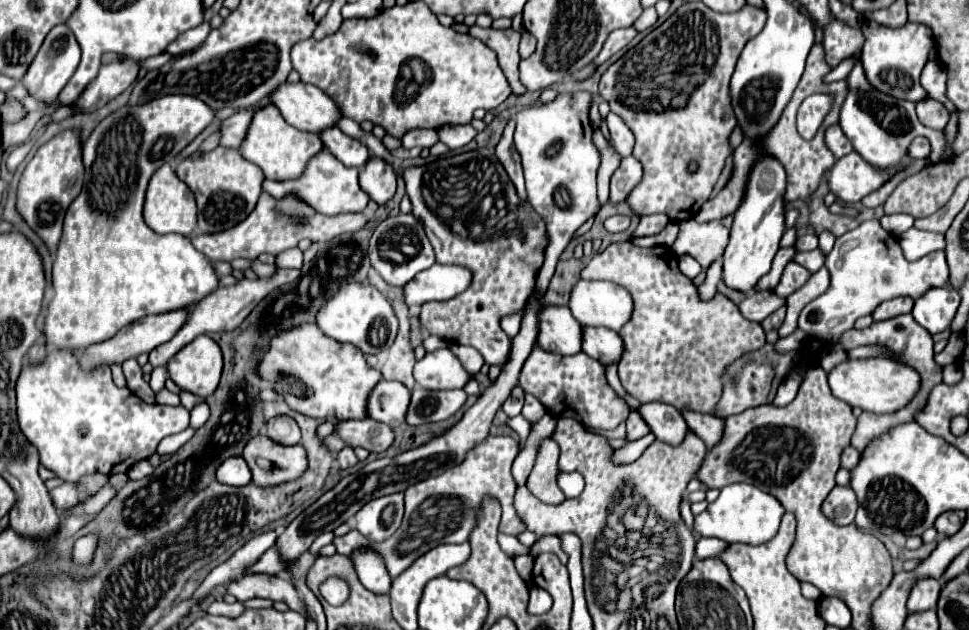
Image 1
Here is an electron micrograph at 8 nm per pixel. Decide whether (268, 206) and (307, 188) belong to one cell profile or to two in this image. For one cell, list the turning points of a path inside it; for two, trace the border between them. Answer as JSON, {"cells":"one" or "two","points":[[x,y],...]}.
{"cells":"two","points":[[263,192],[270,193],[276,198],[284,197],[289,193],[296,193],[319,213],[328,216],[367,211]]}

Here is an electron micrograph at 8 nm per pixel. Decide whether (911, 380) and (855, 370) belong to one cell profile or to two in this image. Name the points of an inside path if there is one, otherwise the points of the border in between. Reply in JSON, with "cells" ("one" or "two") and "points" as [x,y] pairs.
{"cells":"one","points":[[883,375]]}

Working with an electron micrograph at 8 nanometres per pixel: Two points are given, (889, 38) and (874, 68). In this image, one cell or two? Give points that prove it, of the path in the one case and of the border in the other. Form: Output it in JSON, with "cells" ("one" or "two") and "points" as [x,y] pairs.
{"cells":"one","points":[[888,55]]}

